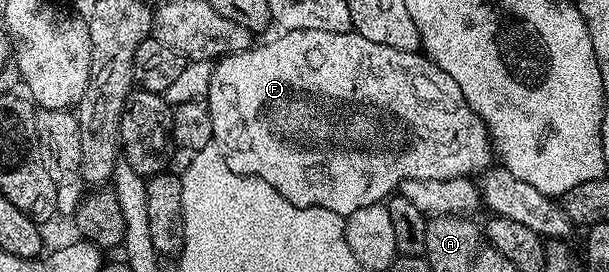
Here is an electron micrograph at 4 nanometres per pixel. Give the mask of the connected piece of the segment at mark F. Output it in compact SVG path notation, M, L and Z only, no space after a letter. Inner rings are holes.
M313 29L283 30L279 35L279 39L274 39L263 47L254 45L249 51L225 55L213 64L211 84L208 85L204 102L212 113L214 143L222 148L225 155L224 162L237 175L251 175L254 179L271 179L277 184L276 190L289 203L294 203L297 207L328 209L332 213L345 217L356 213L356 209L364 209L364 205L376 205L389 199L406 179L448 181L478 177L495 162L496 155L486 148L486 136L482 124L479 123L474 111L467 106L464 96L459 94L459 86L456 85L454 77L444 73L444 69L437 67L431 59L426 58L425 54L417 50L405 51L376 44L358 35L355 30L344 33L320 32Z

